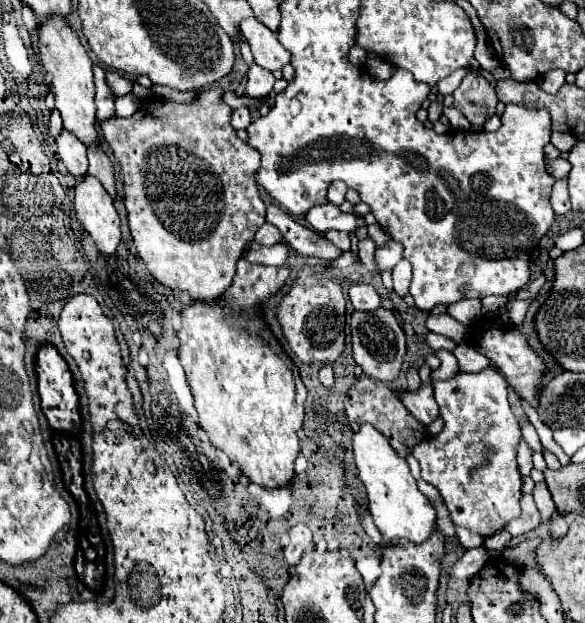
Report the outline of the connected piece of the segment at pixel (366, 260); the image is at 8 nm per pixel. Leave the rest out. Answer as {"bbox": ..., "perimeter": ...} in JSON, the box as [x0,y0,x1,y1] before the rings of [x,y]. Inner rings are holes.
{"bbox":[358,236,376,272],"perimeter":[[[368,236],[366,240],[358,240],[358,256],[360,256],[362,264],[364,264],[370,272],[376,272],[374,266],[372,266],[372,262],[374,262],[374,248],[376,248],[376,244],[374,244],[374,240],[372,240],[370,236]]]}

